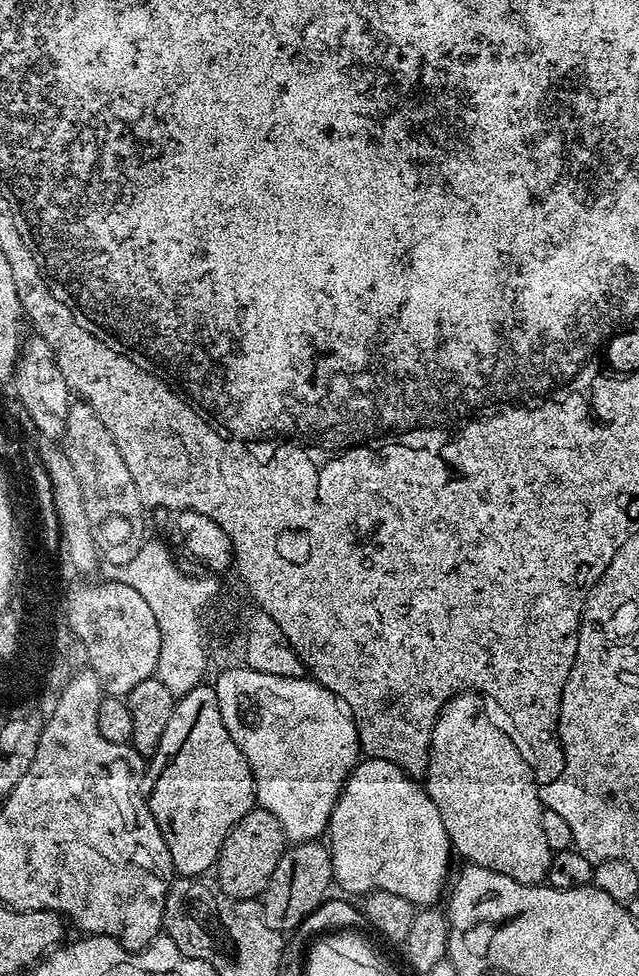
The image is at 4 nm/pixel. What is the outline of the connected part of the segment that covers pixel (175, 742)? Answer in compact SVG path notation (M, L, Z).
M201 686L190 690L190 694L186 694L177 699L174 714L170 714L170 723L166 725L166 730L162 733L162 742L158 746L156 755L151 757L150 768L156 771L156 781L152 784L152 792L150 788L150 791L147 793L148 809L152 811L154 818L158 822L158 830L162 830L162 838L166 842L166 850L170 850L173 869L184 878L200 878L205 874L211 873L213 869L215 869L216 860L220 857L220 851L232 827L234 827L247 812L257 807L256 783L252 780L252 771L246 762L246 758L238 750L238 746L234 746L234 742L230 738L230 734L222 722L222 714L218 710L218 698L216 697L215 687L208 686L207 688L207 686Z

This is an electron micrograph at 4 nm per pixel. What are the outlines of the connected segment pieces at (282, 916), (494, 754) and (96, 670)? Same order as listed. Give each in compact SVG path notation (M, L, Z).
M307 840L305 844L293 843L285 847L278 866L274 866L274 874L270 874L268 889L262 897L266 926L281 934L293 933L325 901L329 895L328 887L333 887L333 884L332 854L323 843Z
M461 690L446 701L432 731L426 787L434 806L438 806L440 821L457 857L465 856L468 864L506 874L514 878L514 882L543 885L548 878L553 852L546 846L542 830L542 805L536 778L525 753L516 749L517 741L488 717L484 703L485 697L475 690Z
M107 578L97 588L75 587L71 594L71 622L83 636L82 652L88 655L87 667L99 678L100 687L107 695L127 697L138 682L155 677L162 634L150 602L138 590Z

